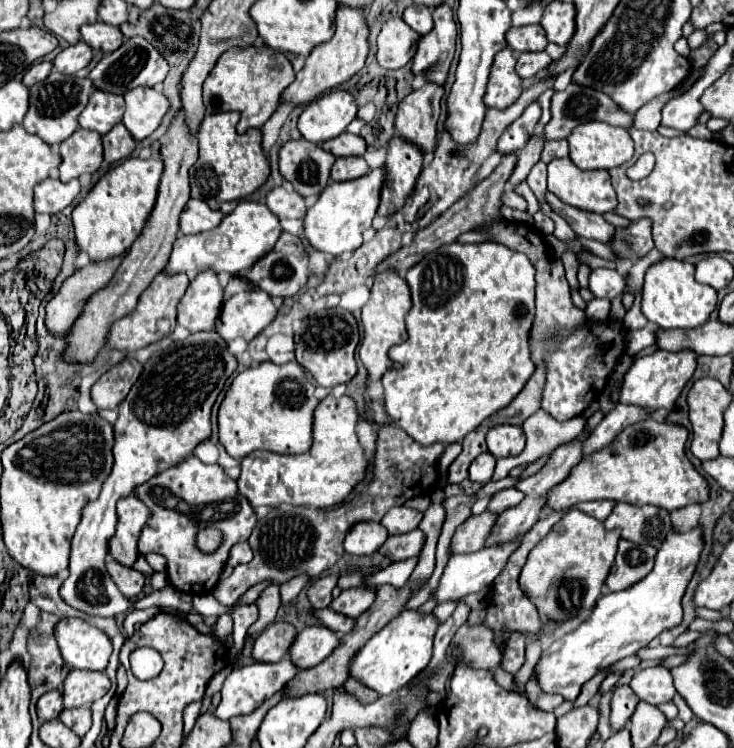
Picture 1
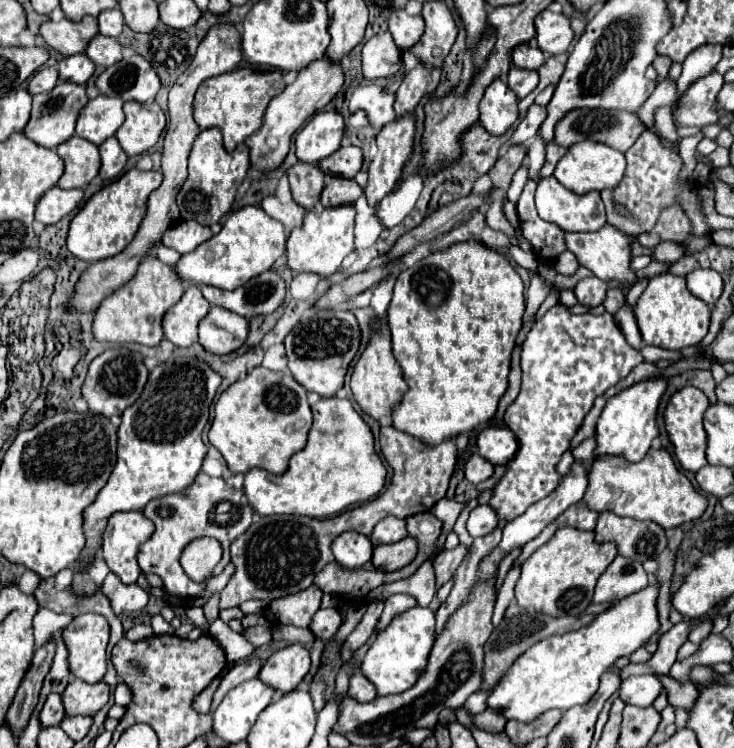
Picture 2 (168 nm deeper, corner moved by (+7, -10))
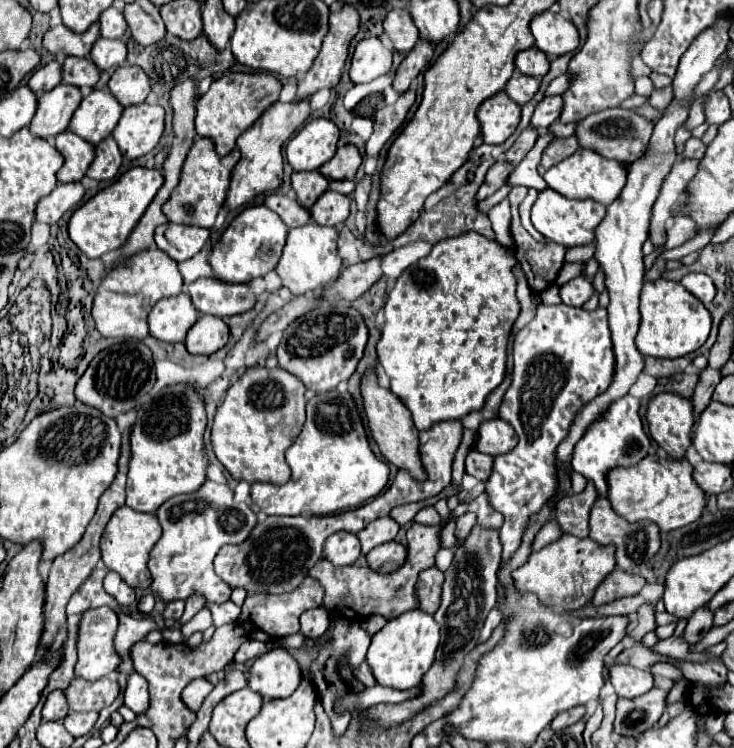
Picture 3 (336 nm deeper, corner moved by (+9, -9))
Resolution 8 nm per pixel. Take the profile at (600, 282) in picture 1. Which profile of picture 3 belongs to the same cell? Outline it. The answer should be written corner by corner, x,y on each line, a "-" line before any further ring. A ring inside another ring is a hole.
576,277
560,287
562,303
570,307
582,307
592,297
592,293
594,293
594,287
586,277

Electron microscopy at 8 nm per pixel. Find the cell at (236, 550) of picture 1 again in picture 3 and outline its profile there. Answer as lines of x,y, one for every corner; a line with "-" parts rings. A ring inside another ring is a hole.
186,599
186,611
184,611
184,615
180,617
180,625
188,623
202,607
204,607
204,599

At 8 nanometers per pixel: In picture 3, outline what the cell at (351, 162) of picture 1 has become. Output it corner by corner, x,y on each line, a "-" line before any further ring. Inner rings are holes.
326,191
310,209
312,213
312,221
318,225
338,225
344,223
350,215
350,197
334,193
334,191

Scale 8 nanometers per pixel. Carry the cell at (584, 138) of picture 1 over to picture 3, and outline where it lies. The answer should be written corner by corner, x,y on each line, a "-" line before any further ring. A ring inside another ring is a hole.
578,149
570,159
564,159
562,163
554,165
550,171
544,173
544,179
550,189
558,191
566,199
594,199
602,205
610,205
626,185
626,169
612,159
604,159
596,151
590,149

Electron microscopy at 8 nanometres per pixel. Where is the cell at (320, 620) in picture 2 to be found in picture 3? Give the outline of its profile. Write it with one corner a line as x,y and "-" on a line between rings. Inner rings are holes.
316,607
316,609
308,609
306,613
302,613
300,617
300,625
302,625
302,633
306,637
312,637
312,639
318,639
324,635
324,631
328,629
330,625
330,613
322,607

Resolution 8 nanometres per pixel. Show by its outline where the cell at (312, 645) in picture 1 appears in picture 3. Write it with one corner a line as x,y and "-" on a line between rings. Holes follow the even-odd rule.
272,649
260,655
248,675
248,687
268,699
290,697
300,681
300,665
286,649

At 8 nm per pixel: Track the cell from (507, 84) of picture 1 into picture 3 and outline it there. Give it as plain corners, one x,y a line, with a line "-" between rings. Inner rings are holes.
500,91
500,95
482,103
478,109
478,121
484,143
500,145
516,131
520,123
520,107
504,91

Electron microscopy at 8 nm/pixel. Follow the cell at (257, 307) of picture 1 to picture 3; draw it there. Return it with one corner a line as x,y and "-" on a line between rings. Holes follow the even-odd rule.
200,315
186,333
184,345
192,355
212,355
228,341
228,325
212,315

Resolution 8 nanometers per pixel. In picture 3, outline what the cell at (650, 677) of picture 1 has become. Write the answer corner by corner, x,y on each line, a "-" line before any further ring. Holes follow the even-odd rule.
612,665
610,667
610,683
616,689
618,697
638,697
654,687
654,677
650,671
642,671
630,665

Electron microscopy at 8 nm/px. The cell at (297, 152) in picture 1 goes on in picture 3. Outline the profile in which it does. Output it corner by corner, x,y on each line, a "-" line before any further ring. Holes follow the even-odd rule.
302,171
292,175
292,187
298,195
298,201
304,203
306,209
310,209
318,201
318,197
328,191
328,179
318,171

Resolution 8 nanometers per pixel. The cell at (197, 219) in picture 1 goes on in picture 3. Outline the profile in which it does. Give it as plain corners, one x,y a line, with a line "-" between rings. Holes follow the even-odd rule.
172,222
162,223
154,231
154,241
157,247
178,263
194,257
206,245
208,237
210,237
208,229

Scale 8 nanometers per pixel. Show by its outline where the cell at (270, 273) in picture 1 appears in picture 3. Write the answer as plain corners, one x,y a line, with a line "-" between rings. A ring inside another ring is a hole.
196,279
188,287
190,299
200,313
216,317
232,317
252,309
256,295
240,283
224,283
220,279

